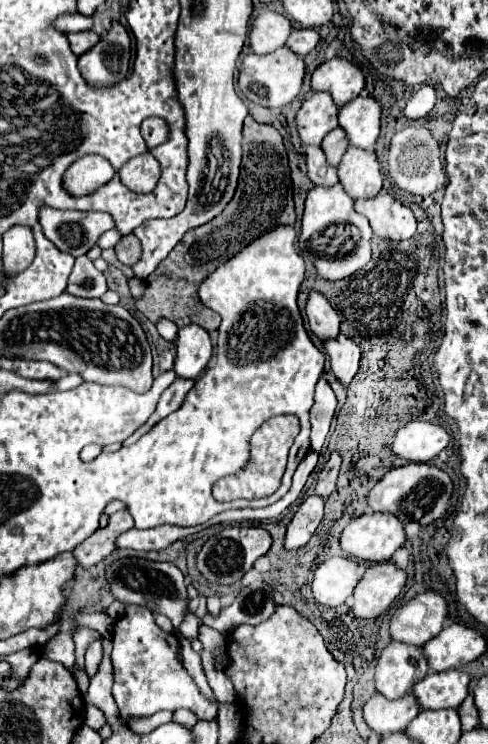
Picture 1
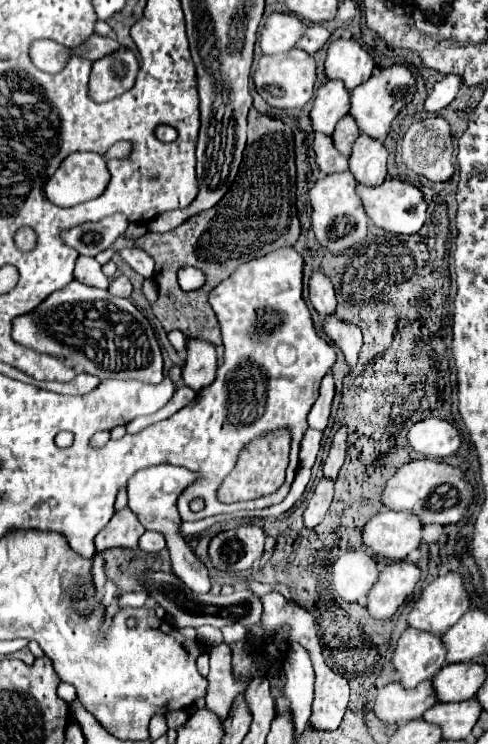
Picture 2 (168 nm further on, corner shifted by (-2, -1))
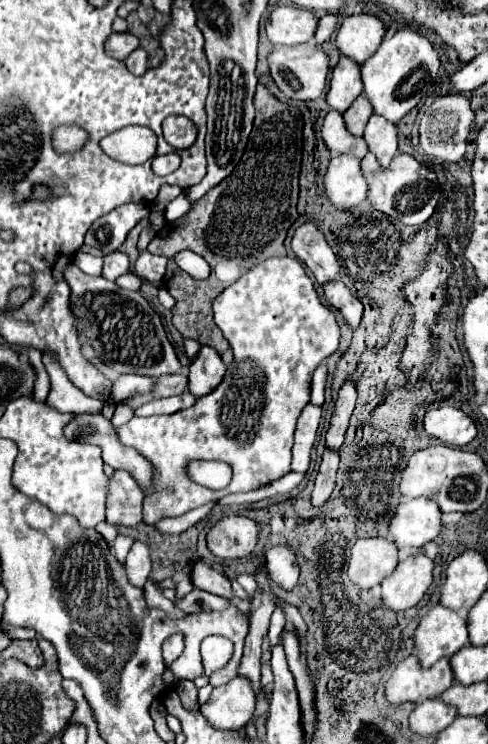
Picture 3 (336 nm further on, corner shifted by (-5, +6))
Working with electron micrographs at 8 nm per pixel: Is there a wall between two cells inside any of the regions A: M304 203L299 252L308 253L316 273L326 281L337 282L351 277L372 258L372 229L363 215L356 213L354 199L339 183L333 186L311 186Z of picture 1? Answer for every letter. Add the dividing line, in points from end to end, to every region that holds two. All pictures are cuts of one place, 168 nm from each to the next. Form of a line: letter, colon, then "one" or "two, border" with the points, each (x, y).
A: one

